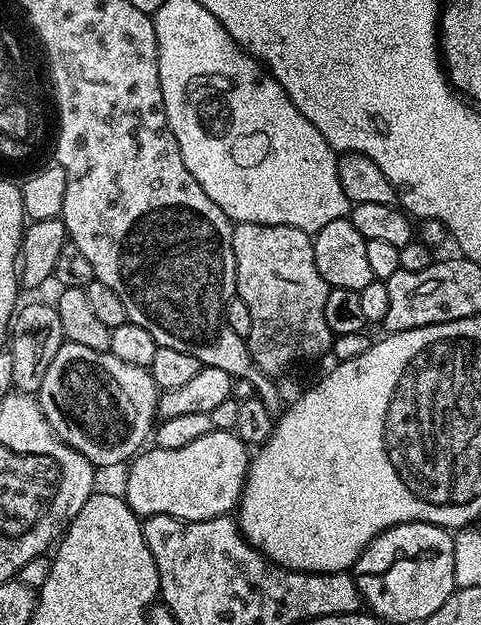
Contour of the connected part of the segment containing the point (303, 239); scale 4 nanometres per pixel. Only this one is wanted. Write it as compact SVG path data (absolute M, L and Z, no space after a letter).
M235 224L233 227L235 291L249 306L253 326L246 342L251 357L264 374L279 378L286 368L302 360L327 356L333 339L325 322L325 298L329 286L317 270L312 237L293 226Z

